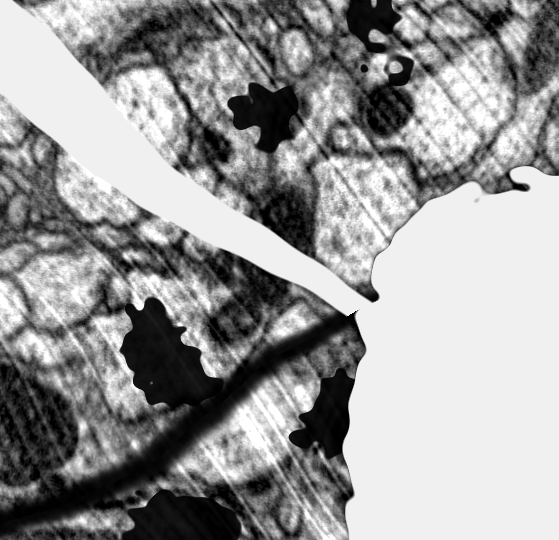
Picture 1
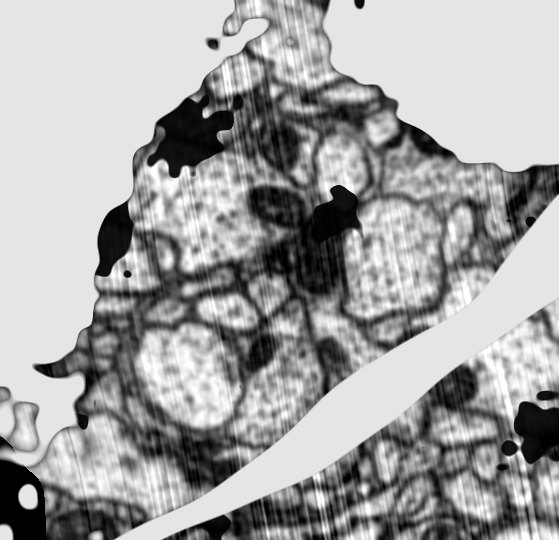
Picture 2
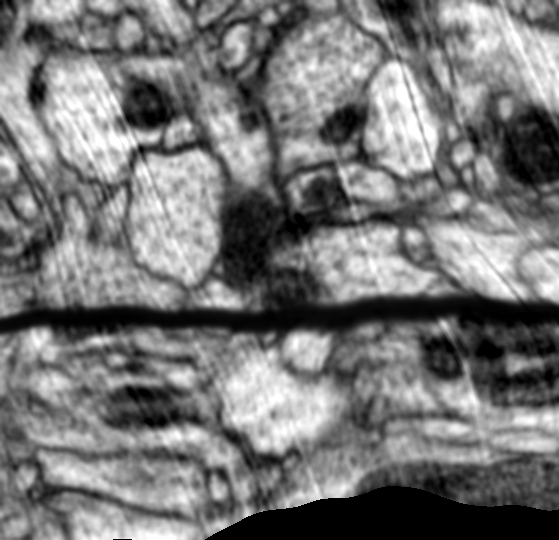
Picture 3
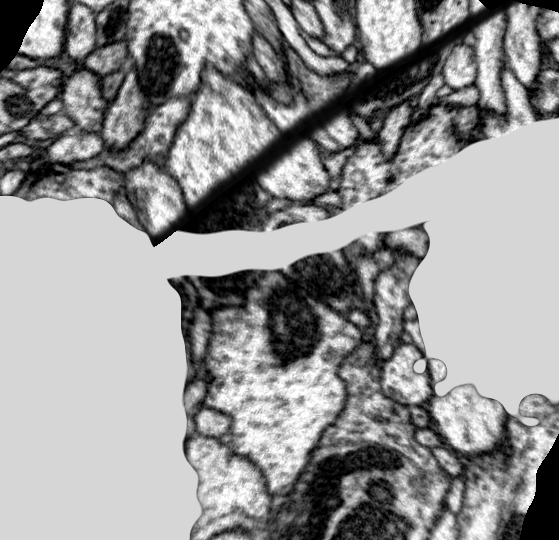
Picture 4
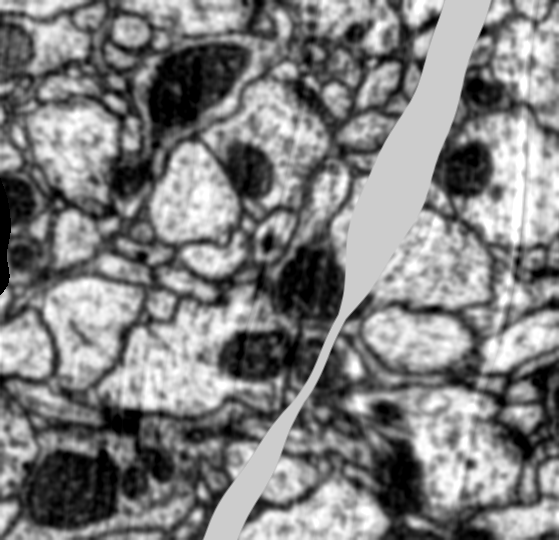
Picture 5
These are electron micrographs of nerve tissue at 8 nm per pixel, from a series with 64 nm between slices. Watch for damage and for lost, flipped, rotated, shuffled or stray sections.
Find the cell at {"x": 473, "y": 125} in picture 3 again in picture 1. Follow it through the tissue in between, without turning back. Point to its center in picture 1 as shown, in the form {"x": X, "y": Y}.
{"x": 19, "y": 158}

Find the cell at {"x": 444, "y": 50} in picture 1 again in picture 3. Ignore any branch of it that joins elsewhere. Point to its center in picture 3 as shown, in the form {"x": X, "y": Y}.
{"x": 171, "y": 75}

